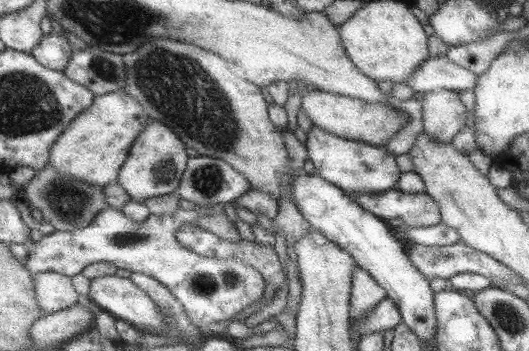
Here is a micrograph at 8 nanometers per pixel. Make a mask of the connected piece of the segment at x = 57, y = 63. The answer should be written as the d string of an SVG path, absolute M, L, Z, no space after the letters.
M58 29L46 35L32 54L47 68L64 72L71 62L73 52L71 44Z

